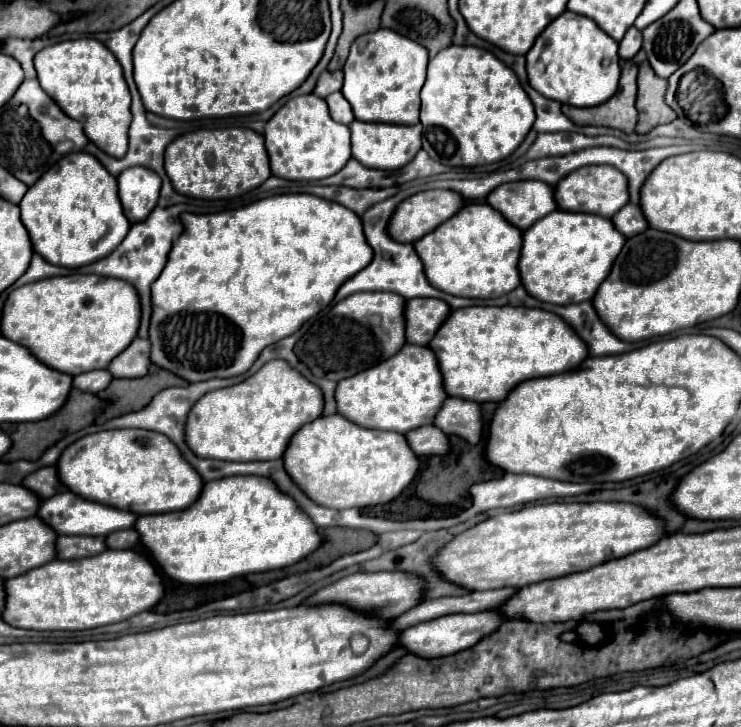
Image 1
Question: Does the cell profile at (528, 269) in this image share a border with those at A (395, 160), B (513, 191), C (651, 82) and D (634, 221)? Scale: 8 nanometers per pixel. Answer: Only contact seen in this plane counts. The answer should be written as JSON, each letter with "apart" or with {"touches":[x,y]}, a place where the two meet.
{"A":"apart","B":{"touches":[540,218]},"C":"apart","D":{"touches":[616,228]}}

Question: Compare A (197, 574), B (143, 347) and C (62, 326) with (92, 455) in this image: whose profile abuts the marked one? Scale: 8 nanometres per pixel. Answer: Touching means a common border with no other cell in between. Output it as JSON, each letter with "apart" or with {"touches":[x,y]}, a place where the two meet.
{"A":{"touches":[177,510]},"B":"apart","C":"apart"}

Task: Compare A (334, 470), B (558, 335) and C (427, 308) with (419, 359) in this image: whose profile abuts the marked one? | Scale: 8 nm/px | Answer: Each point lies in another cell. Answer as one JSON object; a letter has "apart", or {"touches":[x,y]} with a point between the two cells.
{"A":{"touches":[368,428]},"B":{"touches":[439,369]},"C":{"touches":[416,343]}}

